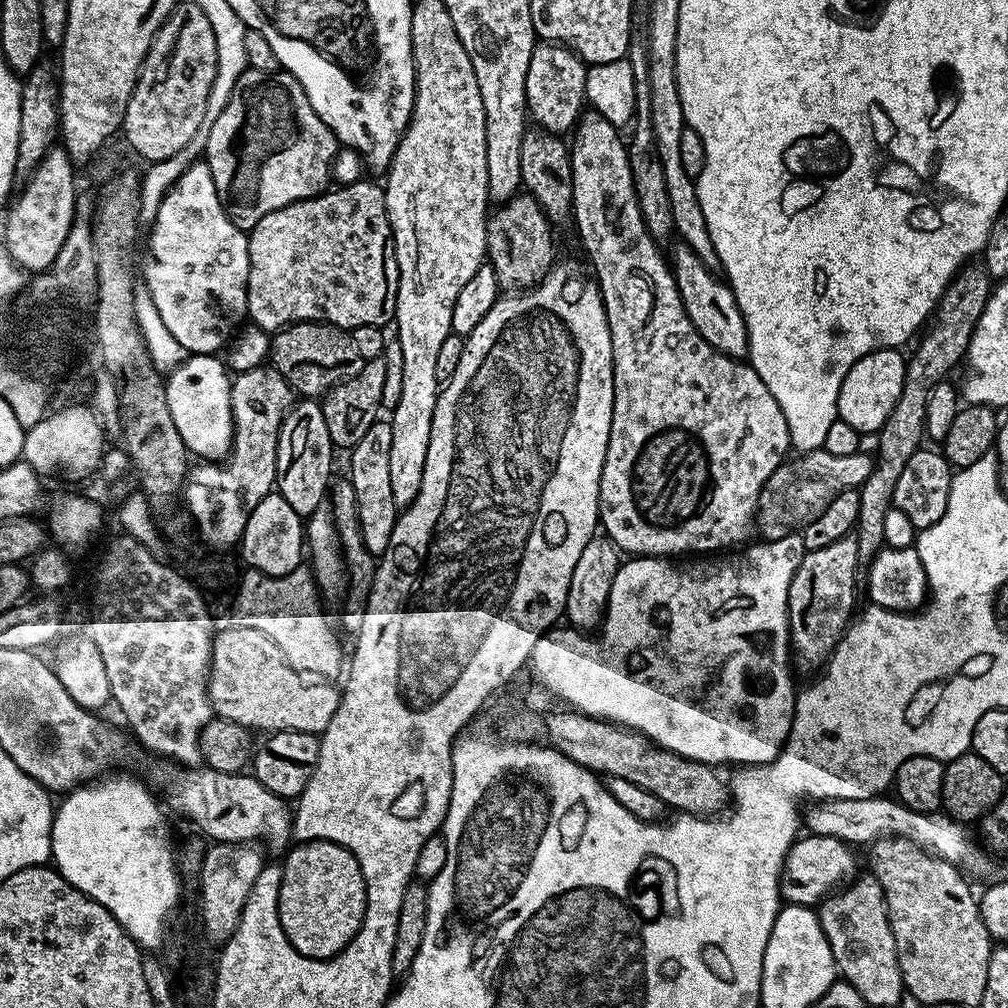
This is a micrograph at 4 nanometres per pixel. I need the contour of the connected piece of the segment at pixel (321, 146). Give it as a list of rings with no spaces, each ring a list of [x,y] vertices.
[[[247,67],[234,82],[234,90],[226,102],[226,110],[222,110],[218,118],[214,118],[214,126],[210,126],[210,138],[206,142],[202,156],[210,166],[210,178],[214,178],[214,190],[222,202],[222,210],[226,210],[230,222],[234,222],[239,228],[250,230],[258,221],[266,218],[266,214],[274,214],[274,210],[282,210],[282,206],[290,206],[311,196],[319,196],[325,191],[332,180],[332,160],[336,157],[337,151],[338,141],[335,134],[330,130],[330,126],[326,126],[326,122],[322,122],[322,118],[318,118],[314,106],[310,106],[310,98],[306,98],[306,90],[302,90],[302,86],[292,75],[283,70],[259,72]]]

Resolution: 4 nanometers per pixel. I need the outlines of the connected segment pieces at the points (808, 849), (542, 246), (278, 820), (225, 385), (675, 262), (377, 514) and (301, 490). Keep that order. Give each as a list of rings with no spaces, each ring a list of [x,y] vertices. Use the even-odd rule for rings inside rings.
[[[806,834],[792,844],[780,872],[780,894],[785,903],[813,907],[858,872],[853,847],[828,835]]]
[[[527,194],[512,196],[497,208],[500,209],[497,212],[495,209],[488,217],[486,260],[498,278],[501,293],[519,294],[540,284],[554,267],[557,259],[556,248],[552,245],[554,225],[536,199]]]
[[[172,766],[164,776],[168,804],[180,816],[193,820],[209,841],[222,844],[259,842],[265,849],[284,854],[293,843],[292,818],[287,799],[262,786],[252,774],[222,774],[203,766]]]
[[[189,355],[167,373],[164,384],[170,418],[182,434],[182,442],[193,457],[204,462],[220,462],[232,450],[232,380],[219,355]]]
[[[677,243],[677,248],[670,254],[670,267],[672,277],[678,286],[678,294],[682,298],[682,306],[698,334],[727,356],[744,358],[749,355],[748,336],[746,322],[740,313],[736,296],[723,279],[720,280],[713,269],[703,264],[702,258],[698,258],[694,250],[687,244]]]
[[[378,418],[362,438],[350,449],[352,473],[350,479],[354,494],[358,494],[358,522],[362,526],[362,542],[366,550],[377,558],[390,546],[390,534],[396,525],[398,509],[394,490],[390,490],[390,442],[394,442],[392,425],[387,419]]]
[[[312,398],[297,399],[285,414],[278,434],[274,488],[287,505],[303,518],[312,516],[329,495],[330,481],[333,479],[332,452],[334,445],[330,430],[326,430],[326,418],[320,404]]]

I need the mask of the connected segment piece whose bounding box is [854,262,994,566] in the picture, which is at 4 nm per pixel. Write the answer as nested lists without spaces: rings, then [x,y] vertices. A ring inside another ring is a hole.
[[[983,263],[965,264],[948,283],[946,291],[941,294],[926,331],[919,337],[920,345],[913,350],[912,356],[910,352],[907,357],[906,374],[902,378],[902,394],[898,394],[898,402],[894,402],[894,410],[890,410],[890,418],[886,418],[886,422],[880,427],[878,433],[880,453],[875,453],[870,478],[866,478],[866,482],[858,490],[860,505],[854,535],[858,542],[858,561],[861,565],[871,564],[881,548],[885,547],[882,529],[886,510],[892,507],[894,486],[898,486],[898,477],[902,475],[906,462],[910,462],[910,454],[917,452],[926,440],[924,431],[926,402],[930,402],[930,394],[934,394],[934,386],[938,386],[945,378],[951,377],[948,375],[951,374],[952,367],[959,360],[961,363],[967,357],[970,338],[978,326],[978,318],[982,318],[982,310],[993,287],[994,281],[988,275]]]

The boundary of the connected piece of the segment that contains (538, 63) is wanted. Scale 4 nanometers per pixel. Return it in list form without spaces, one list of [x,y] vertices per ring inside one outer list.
[[[555,42],[537,43],[536,49],[530,54],[530,70],[526,70],[529,117],[546,132],[571,133],[586,108],[584,91],[587,77],[588,68],[572,49]]]

